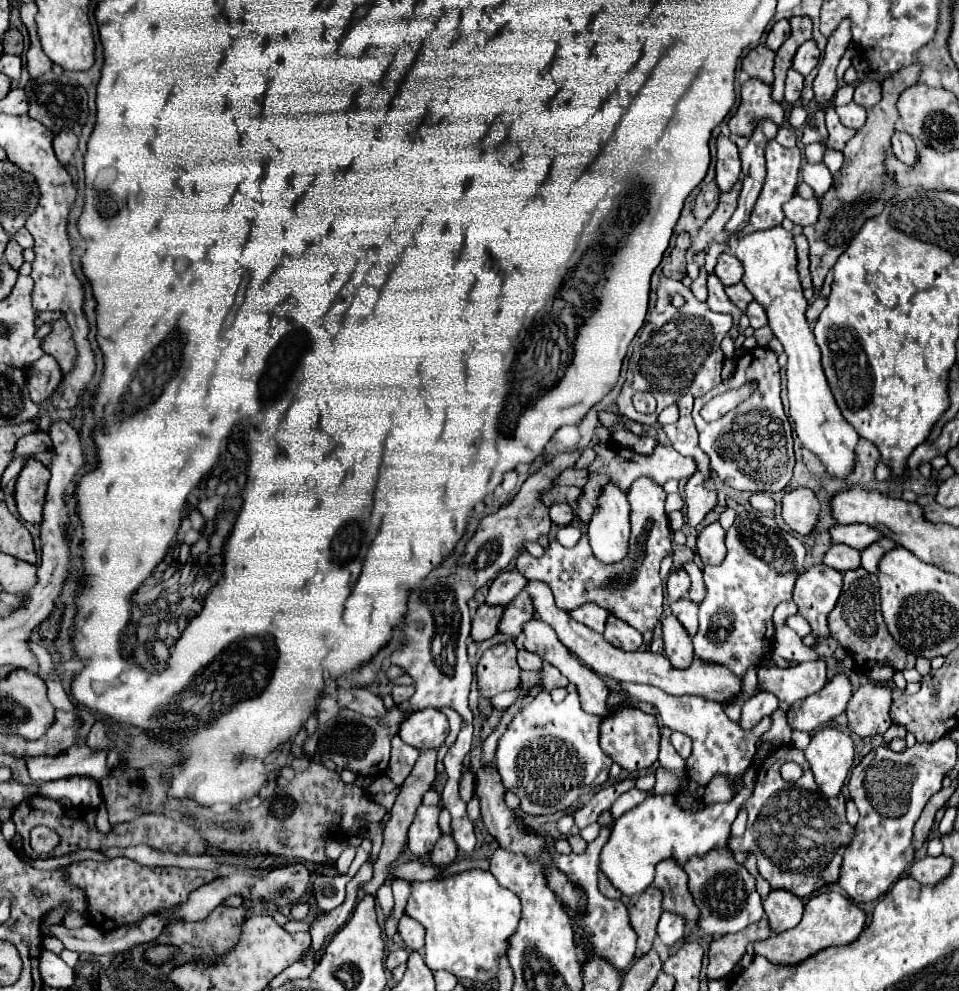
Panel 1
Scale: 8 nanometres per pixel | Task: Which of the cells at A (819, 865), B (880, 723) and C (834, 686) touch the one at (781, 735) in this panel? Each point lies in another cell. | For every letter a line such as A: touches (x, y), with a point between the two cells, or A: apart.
A: touches (781, 745)
B: apart
C: touches (787, 722)

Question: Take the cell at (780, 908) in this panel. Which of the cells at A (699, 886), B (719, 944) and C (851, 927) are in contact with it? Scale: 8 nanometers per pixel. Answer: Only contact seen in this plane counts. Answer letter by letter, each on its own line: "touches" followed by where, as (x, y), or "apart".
A: touches (763, 908)
B: touches (768, 923)
C: touches (794, 926)

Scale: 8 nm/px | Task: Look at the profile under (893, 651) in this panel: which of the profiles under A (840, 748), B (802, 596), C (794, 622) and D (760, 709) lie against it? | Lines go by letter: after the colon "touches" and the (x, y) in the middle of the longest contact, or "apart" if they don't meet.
A: apart
B: touches (834, 606)
C: apart
D: apart

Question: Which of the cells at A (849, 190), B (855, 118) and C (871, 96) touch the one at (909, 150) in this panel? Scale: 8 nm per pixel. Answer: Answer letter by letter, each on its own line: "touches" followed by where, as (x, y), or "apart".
A: touches (890, 139)
B: apart
C: apart

